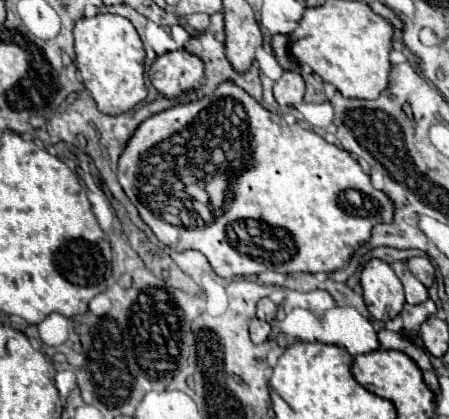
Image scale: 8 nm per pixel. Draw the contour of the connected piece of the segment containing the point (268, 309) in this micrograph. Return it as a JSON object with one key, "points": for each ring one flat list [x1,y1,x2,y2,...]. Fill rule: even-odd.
{"points":[[262,298,262,300,258,302,258,312,256,312,256,316,258,316,260,320,272,322,272,320,276,318,276,304,274,304,270,298]]}

